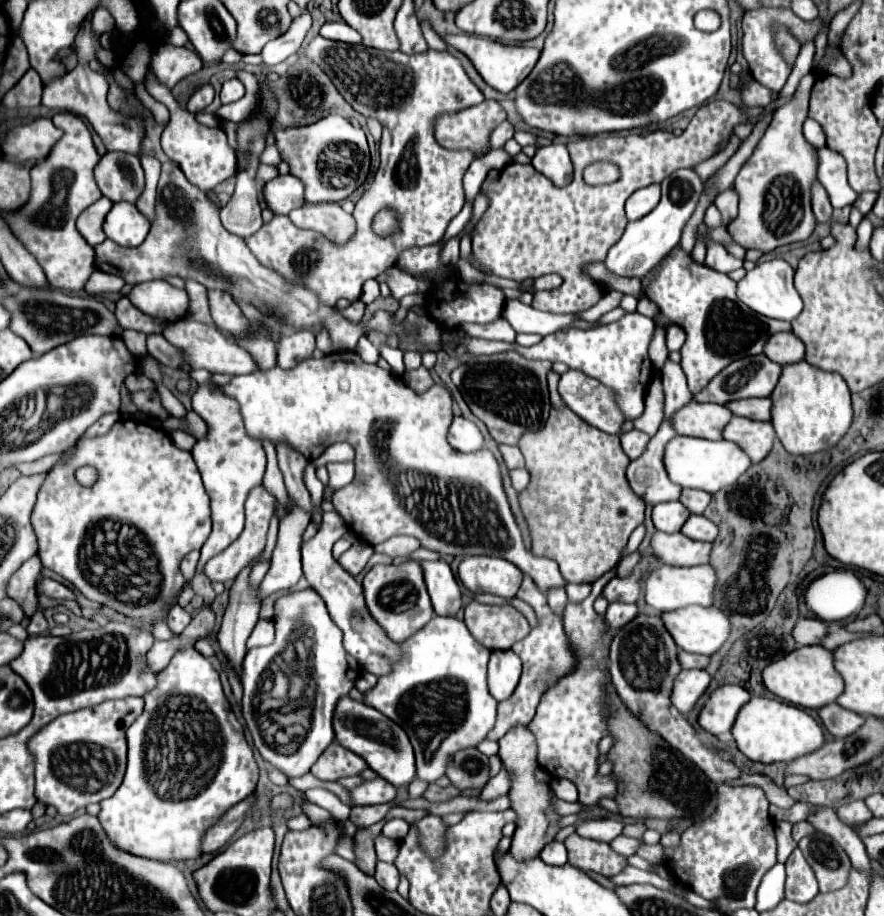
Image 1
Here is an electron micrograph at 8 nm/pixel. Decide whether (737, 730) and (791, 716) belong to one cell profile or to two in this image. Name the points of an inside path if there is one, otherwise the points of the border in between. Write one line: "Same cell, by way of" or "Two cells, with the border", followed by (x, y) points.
Same cell, by way of (764, 728)

